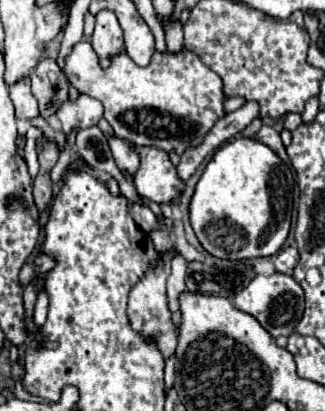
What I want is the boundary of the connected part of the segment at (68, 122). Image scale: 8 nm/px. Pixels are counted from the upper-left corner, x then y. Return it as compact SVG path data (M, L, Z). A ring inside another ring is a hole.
M80 95L74 103L64 101L58 107L56 117L62 121L62 129L68 135L74 127L92 127L102 119L102 103L94 97Z

